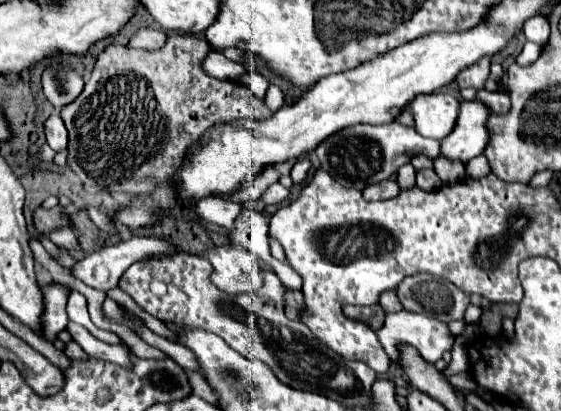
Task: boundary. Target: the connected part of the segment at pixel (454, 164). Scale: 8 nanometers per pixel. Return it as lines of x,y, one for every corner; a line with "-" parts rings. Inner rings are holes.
438,156
434,160
434,170
440,176
440,180
444,184
454,184
454,182
462,182
462,178
466,178
464,174
464,164
458,160
448,160
444,156

